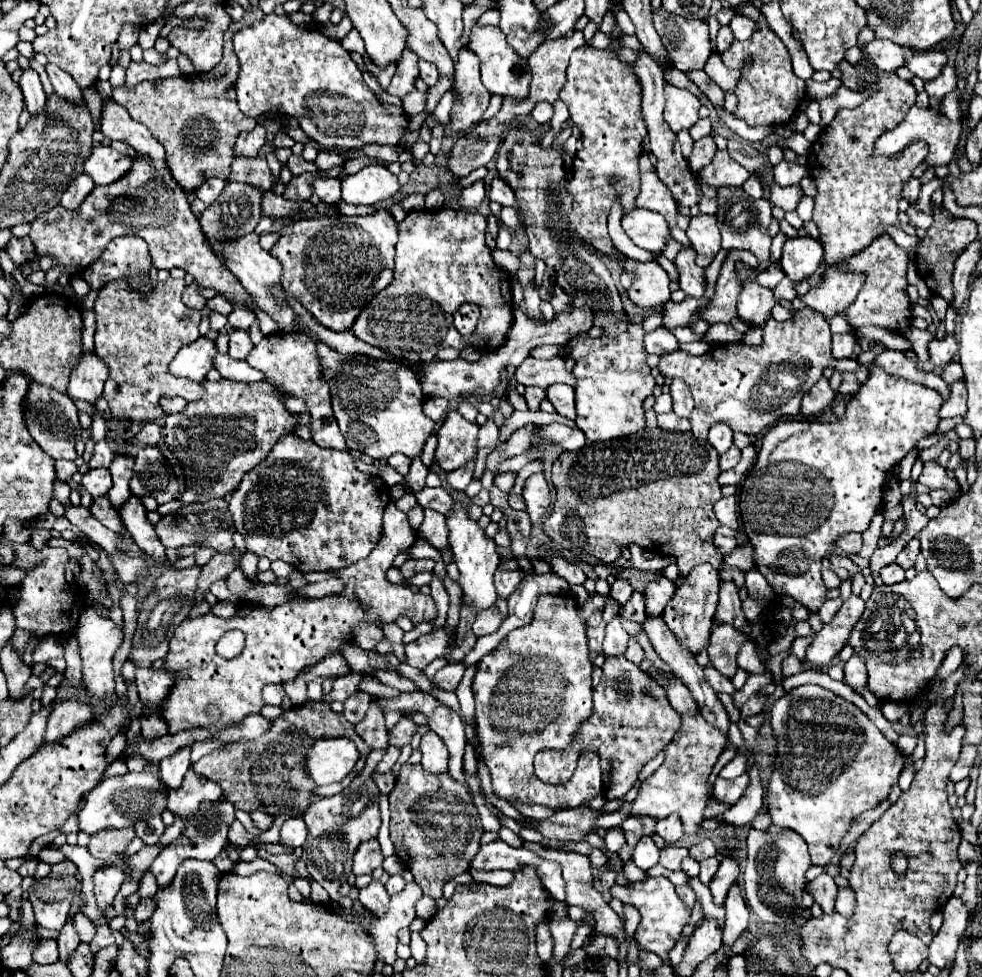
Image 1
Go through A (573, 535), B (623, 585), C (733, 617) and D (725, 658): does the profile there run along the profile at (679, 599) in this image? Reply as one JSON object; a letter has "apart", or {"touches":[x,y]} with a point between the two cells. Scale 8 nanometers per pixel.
{"A":{"touches":[695,566]},"B":"apart","C":{"touches":[717,603]},"D":{"touches":[709,634]}}

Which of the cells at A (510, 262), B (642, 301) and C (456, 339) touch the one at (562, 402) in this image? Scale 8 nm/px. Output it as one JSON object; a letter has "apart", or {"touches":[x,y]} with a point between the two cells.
{"A":"apart","B":"apart","C":"apart"}

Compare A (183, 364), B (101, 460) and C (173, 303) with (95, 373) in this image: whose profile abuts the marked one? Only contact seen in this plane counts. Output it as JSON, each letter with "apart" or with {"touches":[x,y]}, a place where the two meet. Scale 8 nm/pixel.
{"A":"apart","B":"apart","C":{"touches":[105,367]}}

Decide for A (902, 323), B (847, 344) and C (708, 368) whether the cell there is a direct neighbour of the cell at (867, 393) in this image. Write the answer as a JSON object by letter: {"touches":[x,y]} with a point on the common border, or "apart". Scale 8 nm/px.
{"A":"apart","B":"apart","C":{"touches":[775,424]}}

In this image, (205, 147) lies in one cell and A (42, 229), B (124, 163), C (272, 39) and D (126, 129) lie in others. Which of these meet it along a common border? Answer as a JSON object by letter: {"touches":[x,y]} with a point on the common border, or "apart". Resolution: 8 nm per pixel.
{"A":{"touches":[176,179]},"B":"apart","C":{"touches":[238,68]},"D":{"touches":[144,126]}}

